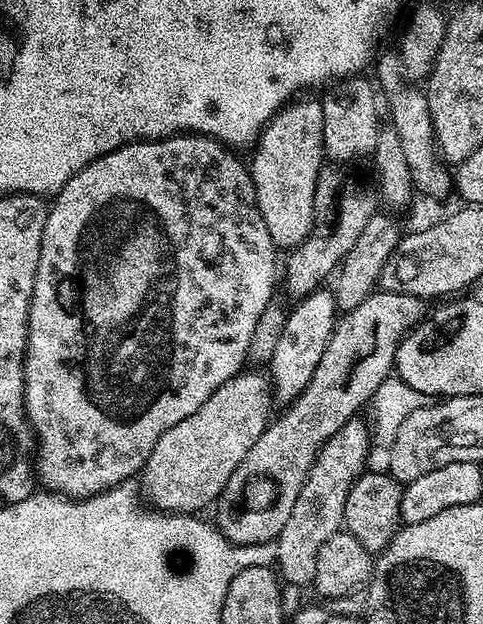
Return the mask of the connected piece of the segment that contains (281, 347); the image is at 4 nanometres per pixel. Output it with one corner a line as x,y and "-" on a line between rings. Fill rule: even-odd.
318,288
294,306
297,307
288,311
282,338
271,361
271,390
276,401
278,398
281,404
292,402
300,396
303,388
307,388
307,384
311,384
311,376
315,376
315,368
319,368
319,360
323,360
323,352
339,321
337,301
332,289

